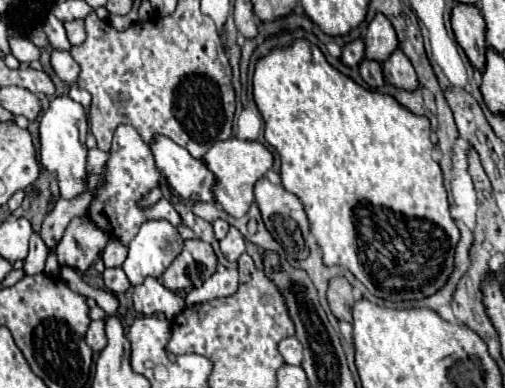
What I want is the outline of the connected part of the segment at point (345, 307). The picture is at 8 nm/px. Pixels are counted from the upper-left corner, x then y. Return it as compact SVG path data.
M338 276L332 278L328 284L328 304L332 314L338 320L352 320L352 306L354 306L354 296L352 296L352 286L346 278Z

